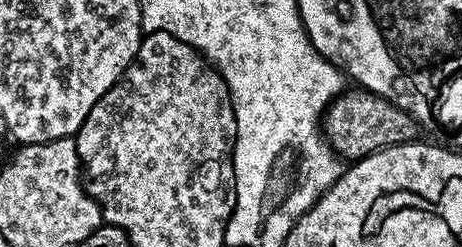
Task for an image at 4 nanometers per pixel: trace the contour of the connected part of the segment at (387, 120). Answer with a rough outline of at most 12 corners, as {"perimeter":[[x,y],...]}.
{"perimeter":[[347,89],[321,130],[335,154],[358,161],[409,143],[421,128],[380,95]]}

